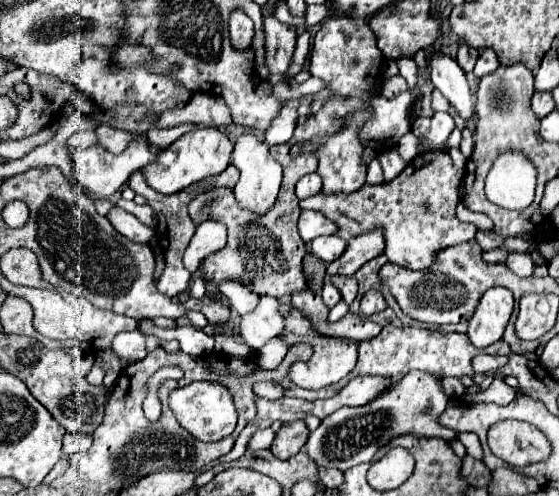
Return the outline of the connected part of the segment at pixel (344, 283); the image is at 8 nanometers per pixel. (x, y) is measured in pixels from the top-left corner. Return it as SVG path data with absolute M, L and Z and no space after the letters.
M330 276L330 282L340 290L342 300L346 304L352 304L352 300L356 298L356 292L358 292L358 284L356 284L354 276Z

